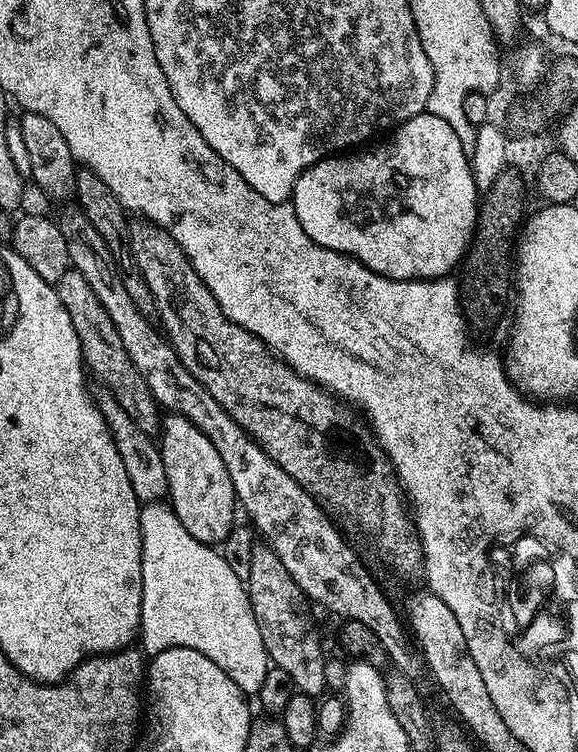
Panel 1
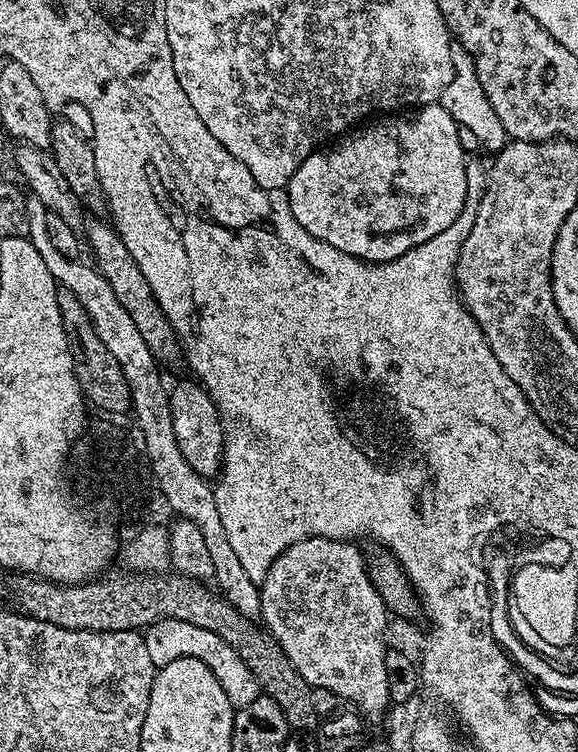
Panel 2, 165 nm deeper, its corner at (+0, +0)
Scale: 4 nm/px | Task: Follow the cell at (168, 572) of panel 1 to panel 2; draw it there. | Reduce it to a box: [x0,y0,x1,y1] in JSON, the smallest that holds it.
[143,618,262,709]

